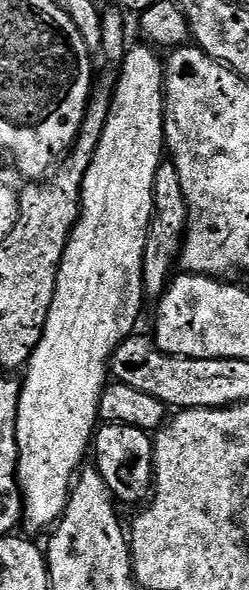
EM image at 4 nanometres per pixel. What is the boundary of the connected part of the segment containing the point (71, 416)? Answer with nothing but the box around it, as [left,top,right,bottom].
[16,45,166,531]

